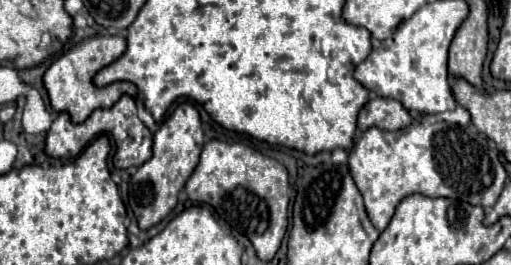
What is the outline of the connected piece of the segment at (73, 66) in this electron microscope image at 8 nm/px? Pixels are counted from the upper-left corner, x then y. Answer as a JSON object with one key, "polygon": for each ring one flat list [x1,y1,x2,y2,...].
{"polygon":[[98,34,90,36,78,44,74,44,70,50,66,50,62,56,58,56,48,70,44,72,44,88,50,98,50,106,54,112,68,112,72,116,74,124,80,124,92,114,96,108,110,108,122,94,136,96,136,86,128,84,124,88,98,88,92,84,94,74,104,68,106,64,120,58,126,50,126,40,120,34]]}

